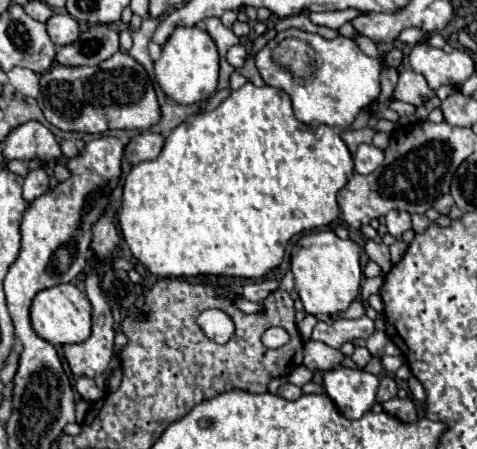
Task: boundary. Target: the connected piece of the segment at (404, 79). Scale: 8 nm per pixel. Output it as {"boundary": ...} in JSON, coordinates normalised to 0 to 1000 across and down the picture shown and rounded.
{"boundary":[[[851,156],[839,165],[834,174],[834,192],[826,200],[826,218],[868,232],[868,236],[885,236],[897,218],[910,214],[910,200],[901,200],[893,174],[876,160]]]}

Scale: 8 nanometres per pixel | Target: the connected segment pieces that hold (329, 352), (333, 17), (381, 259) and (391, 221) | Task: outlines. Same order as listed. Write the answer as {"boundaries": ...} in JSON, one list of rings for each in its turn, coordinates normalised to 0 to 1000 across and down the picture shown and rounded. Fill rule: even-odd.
{"boundaries":[[[[642,762],[637,766],[637,815],[646,824],[696,824],[717,806],[717,784],[679,766],[679,762]]],[[[717,22],[717,27],[650,27],[650,45],[667,58],[688,62],[713,62],[725,49],[738,49],[746,36],[755,36],[755,22]]],[[[767,535],[763,543],[763,561],[776,570],[776,579],[784,579],[805,606],[818,601],[818,561],[813,561],[813,548],[809,543],[788,543],[784,535]]],[[[813,472],[809,477],[809,508],[813,508],[813,521],[826,526],[826,530],[839,530],[851,512],[860,512],[860,477],[855,472]]]]}

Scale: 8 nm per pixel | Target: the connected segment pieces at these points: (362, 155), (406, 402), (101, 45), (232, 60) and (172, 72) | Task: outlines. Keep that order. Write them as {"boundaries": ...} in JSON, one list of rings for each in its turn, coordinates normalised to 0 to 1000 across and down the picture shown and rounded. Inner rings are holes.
{"boundaries":[[[[780,321],[751,325],[751,339],[742,343],[742,383],[751,388],[776,388],[784,383],[805,356],[805,339],[792,334]]],[[[822,886],[813,895],[801,900],[805,913],[822,927],[830,927],[834,935],[843,940],[872,940],[876,935],[876,918],[872,918],[872,904],[860,886]]],[[[197,58],[172,71],[159,94],[126,102],[117,116],[117,138],[134,147],[205,147],[247,111],[247,71],[226,58]]],[[[507,98],[486,102],[486,107],[478,111],[478,120],[474,120],[474,134],[478,134],[482,147],[491,147],[495,156],[503,156],[503,151],[512,147],[512,134],[516,134],[516,107],[512,107]]],[[[411,58],[403,62],[369,62],[365,76],[352,85],[348,102],[340,107],[340,120],[331,138],[323,143],[327,178],[340,196],[340,205],[365,223],[369,232],[394,236],[423,227],[440,218],[453,205],[457,187],[457,111],[444,85],[436,85],[432,67],[419,67]]]]}

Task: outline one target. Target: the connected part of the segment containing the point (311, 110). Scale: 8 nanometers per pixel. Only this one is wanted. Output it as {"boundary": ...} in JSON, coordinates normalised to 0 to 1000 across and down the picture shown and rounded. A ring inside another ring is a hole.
{"boundary":[[[608,62],[608,67],[583,71],[579,85],[570,94],[562,94],[562,102],[537,120],[537,147],[549,165],[549,178],[562,192],[591,196],[595,205],[608,209],[621,263],[654,285],[683,276],[683,281],[709,281],[709,285],[725,290],[725,285],[734,285],[742,263],[755,254],[755,245],[771,241],[784,223],[792,223],[792,209],[797,209],[801,138],[792,129],[776,129],[776,125],[759,120],[755,107],[746,102],[746,94],[725,80],[704,80],[696,89],[683,89],[671,76],[650,76],[650,71],[637,71],[625,62]],[[608,80],[646,94],[662,111],[671,143],[667,143],[667,156],[658,169],[667,169],[667,174],[654,174],[654,178],[625,174],[621,178],[608,160],[587,156],[570,138],[570,102],[579,102],[587,89],[608,85]]]}

